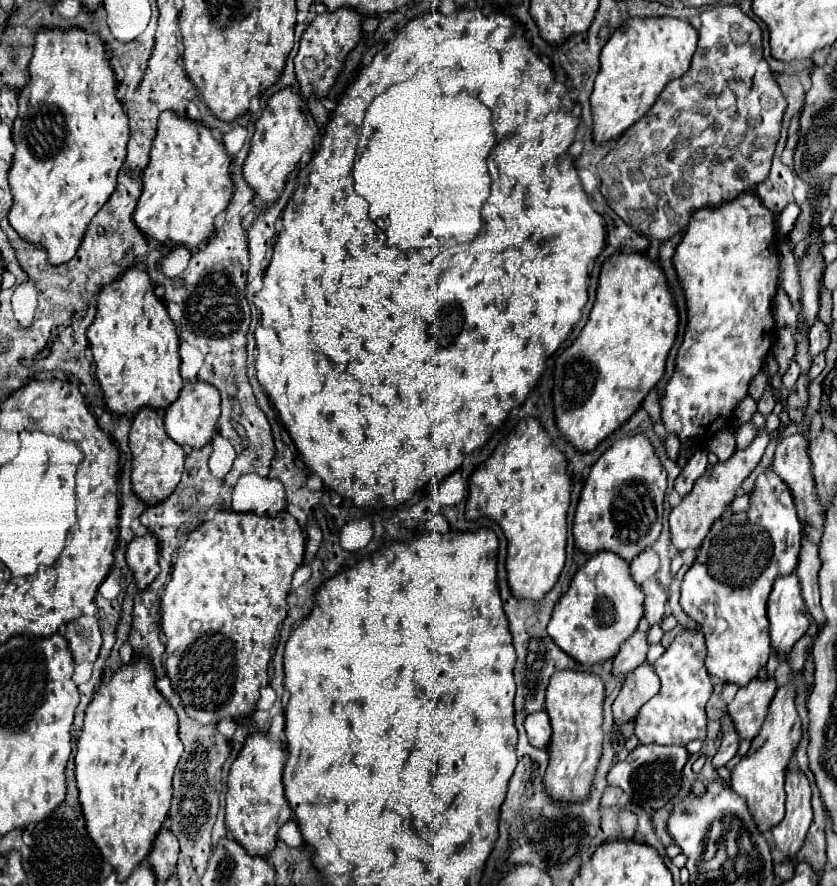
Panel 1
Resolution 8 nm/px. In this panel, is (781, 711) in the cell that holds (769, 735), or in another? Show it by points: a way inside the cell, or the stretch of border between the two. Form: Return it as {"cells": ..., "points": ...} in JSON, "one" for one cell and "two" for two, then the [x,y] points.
{"cells":"one","points":[[778,725]]}

